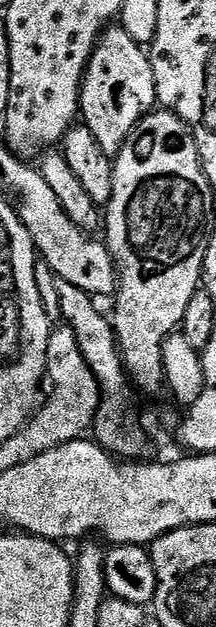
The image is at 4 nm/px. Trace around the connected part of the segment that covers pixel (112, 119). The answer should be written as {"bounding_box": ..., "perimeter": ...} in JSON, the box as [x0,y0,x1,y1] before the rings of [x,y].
{"bounding_box":[79,26,157,158],"perimeter":[[[120,26],[106,28],[85,67],[85,78],[81,82],[79,116],[84,127],[95,134],[99,146],[103,146],[103,154],[116,158],[137,123],[157,107],[157,83],[148,51]]]}

